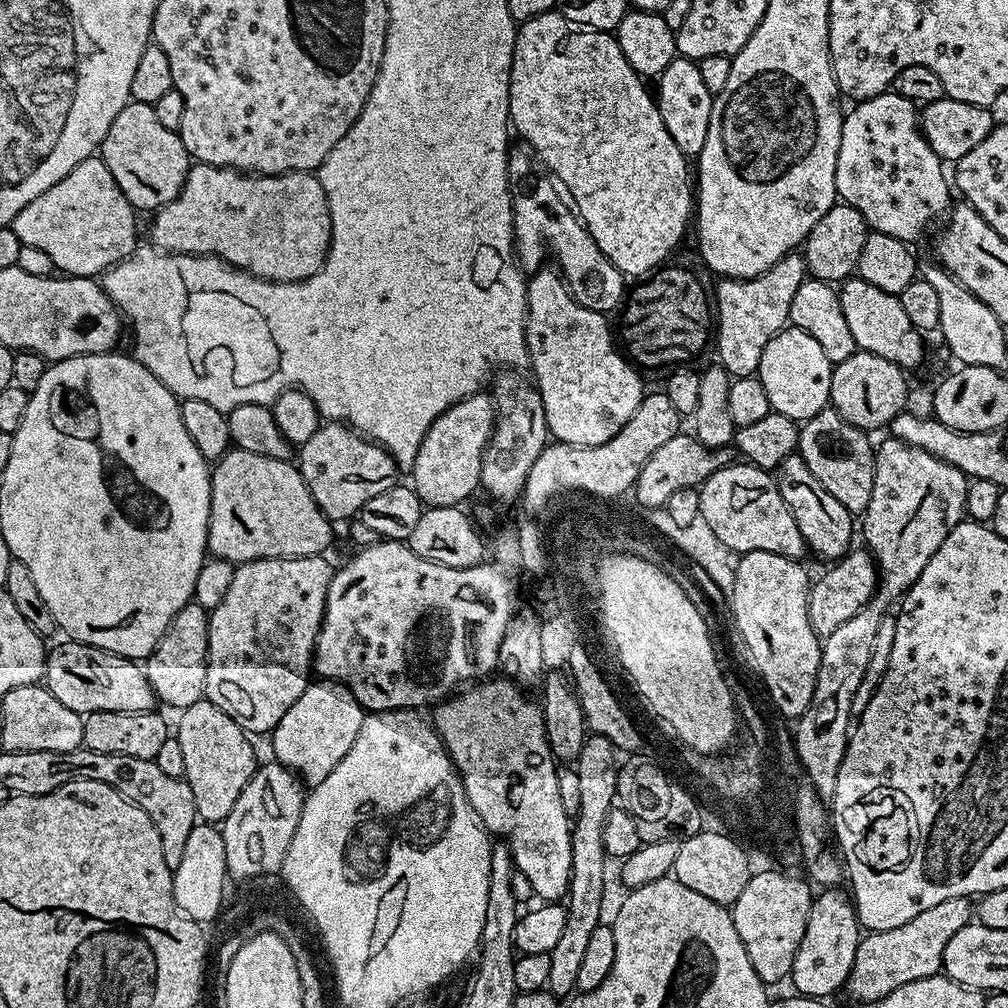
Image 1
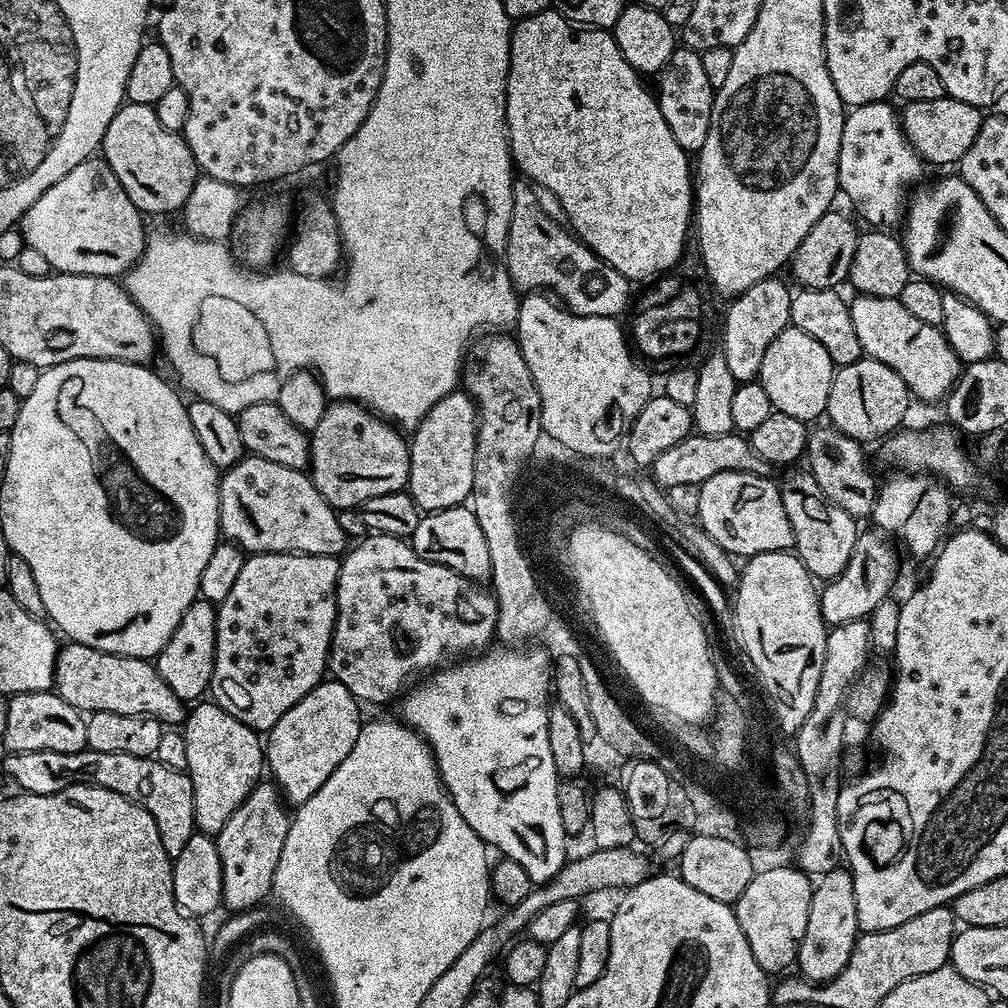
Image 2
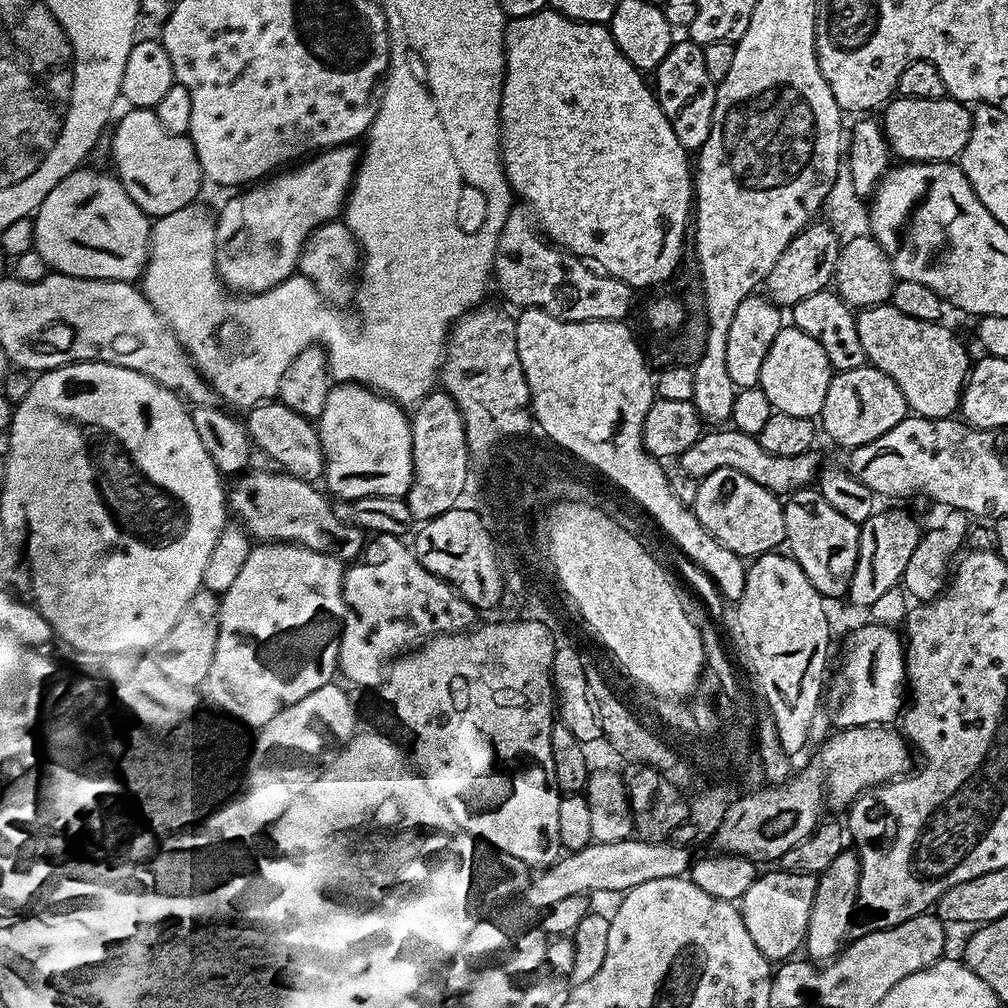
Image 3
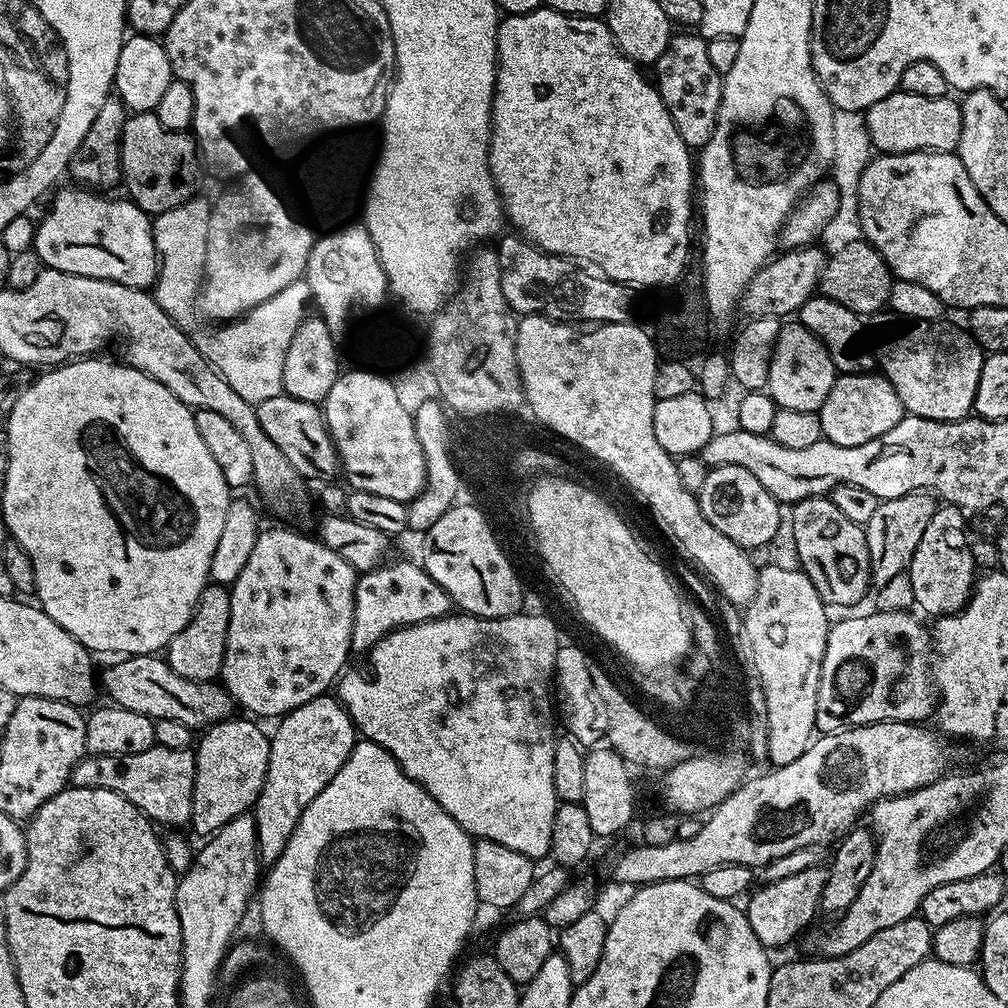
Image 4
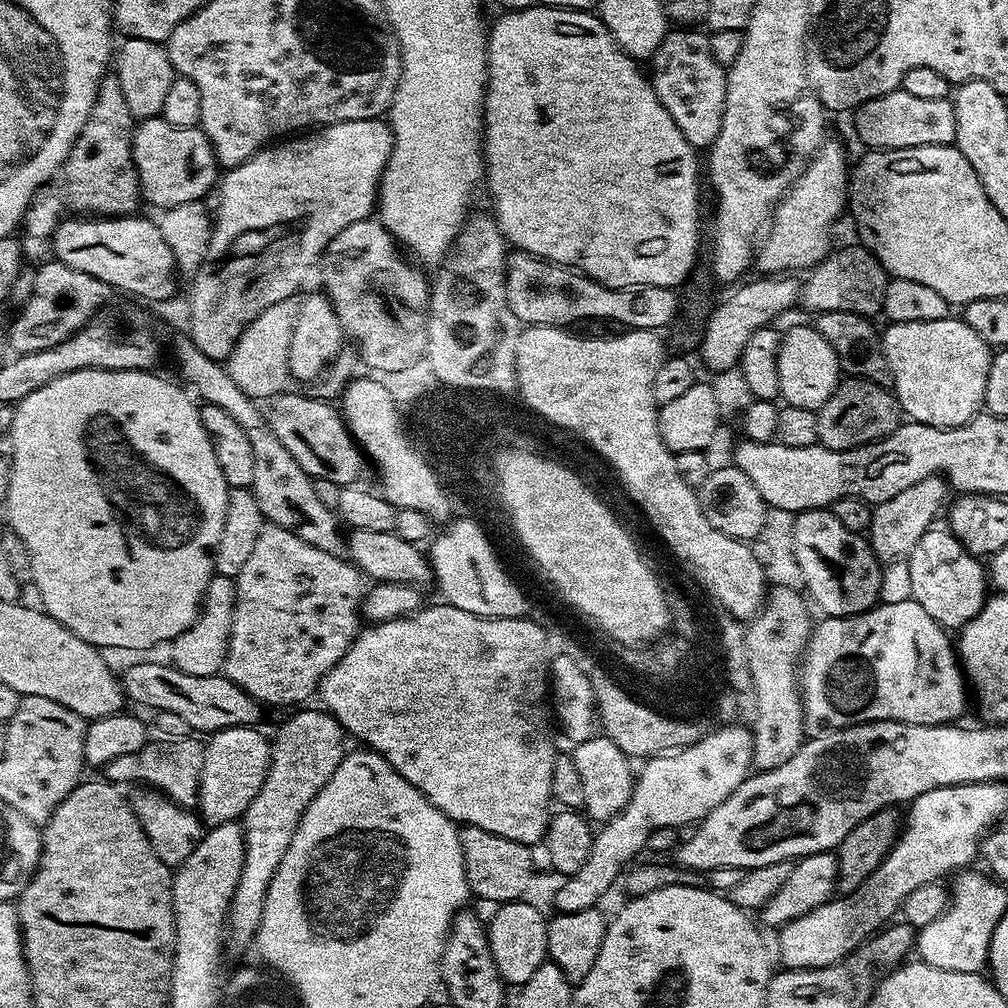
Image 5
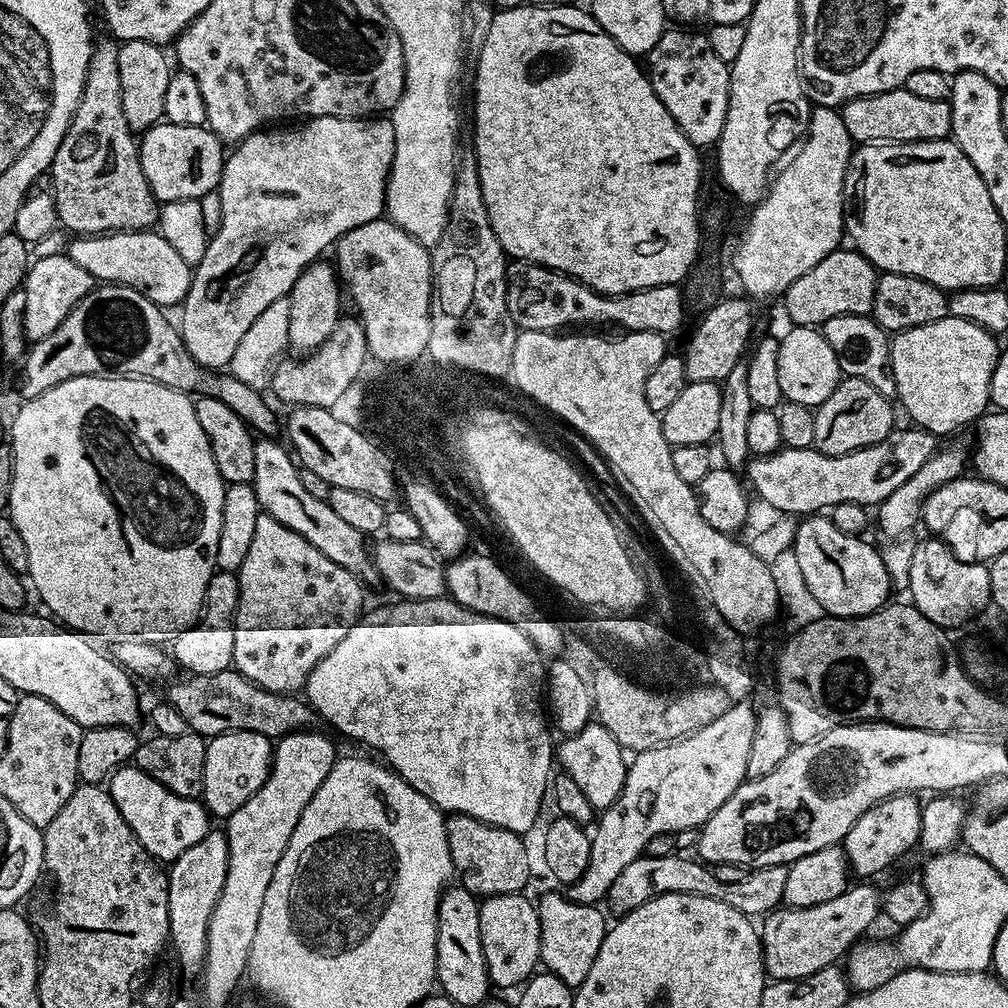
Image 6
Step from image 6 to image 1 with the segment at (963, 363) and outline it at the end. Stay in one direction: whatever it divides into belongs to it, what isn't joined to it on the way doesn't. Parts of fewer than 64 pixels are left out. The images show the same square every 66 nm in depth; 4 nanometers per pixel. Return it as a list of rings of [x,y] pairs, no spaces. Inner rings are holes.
[[[857,275],[843,281],[838,291],[842,314],[846,314],[850,334],[854,334],[854,342],[859,351],[878,354],[878,358],[886,358],[886,362],[894,362],[905,370],[916,368],[923,362],[924,344],[920,341],[923,340],[922,333],[902,310],[899,296],[892,296],[886,290],[878,290],[878,286],[870,286],[870,282]]]

